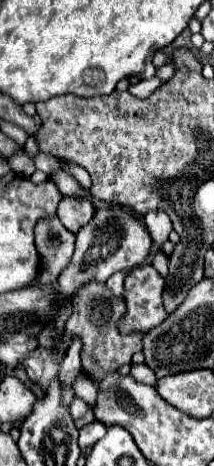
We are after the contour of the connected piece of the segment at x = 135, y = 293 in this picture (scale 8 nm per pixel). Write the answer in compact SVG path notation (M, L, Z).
M141 265L129 271L125 277L127 313L119 323L119 329L123 333L147 333L165 321L167 313L161 303L163 285L165 281L153 265Z

